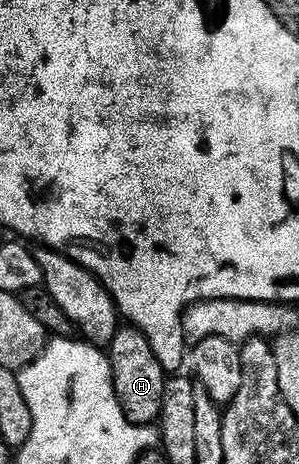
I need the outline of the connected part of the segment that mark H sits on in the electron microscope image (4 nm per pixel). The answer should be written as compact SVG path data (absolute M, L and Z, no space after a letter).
M119 328L113 343L108 346L108 356L114 372L116 399L126 412L126 417L136 425L153 426L162 415L168 375L160 367L160 359L156 359L148 339L139 329Z

